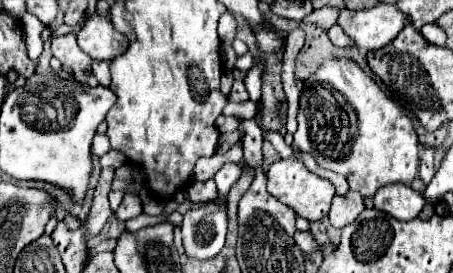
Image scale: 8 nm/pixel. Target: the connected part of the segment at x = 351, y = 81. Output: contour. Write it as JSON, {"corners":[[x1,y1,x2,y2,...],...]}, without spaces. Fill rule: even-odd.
{"corners":[[349,58,325,60,307,80,299,98,299,128,295,132,295,144,301,152,311,154,321,168,343,174,351,190,359,190,365,198,371,198,385,184,411,184,419,170,419,140,411,118,381,90,381,86]]}

